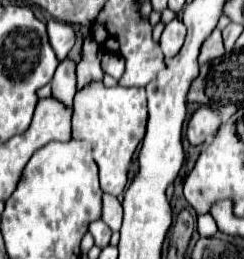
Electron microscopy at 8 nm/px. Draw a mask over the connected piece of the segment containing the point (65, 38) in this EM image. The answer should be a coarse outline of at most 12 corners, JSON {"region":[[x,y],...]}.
{"region":[[48,21],[50,45],[58,59],[74,47],[76,29]]}

